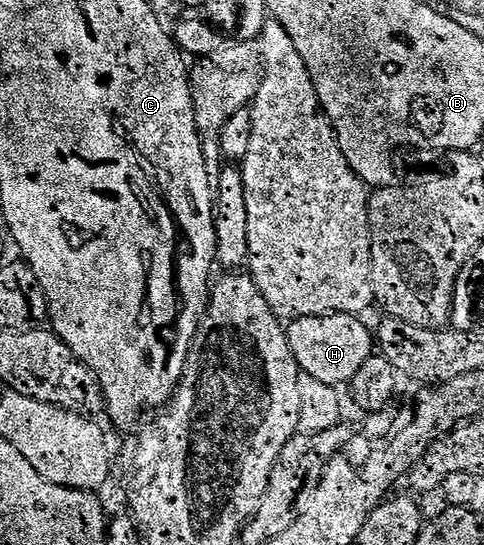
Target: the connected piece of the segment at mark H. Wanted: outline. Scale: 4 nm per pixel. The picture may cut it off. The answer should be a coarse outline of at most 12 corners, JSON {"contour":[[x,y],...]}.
{"contour":[[357,315],[301,316],[308,373],[351,382],[376,351]]}

